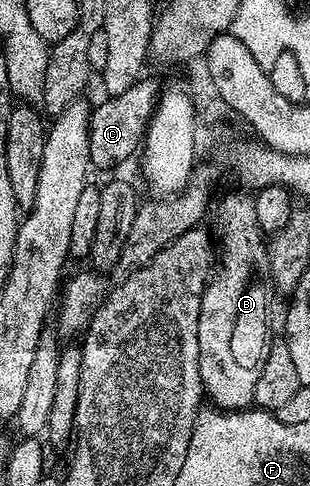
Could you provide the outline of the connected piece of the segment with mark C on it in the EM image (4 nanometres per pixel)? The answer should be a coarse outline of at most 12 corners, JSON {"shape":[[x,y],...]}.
{"shape":[[140,77],[89,120],[92,167],[140,153],[161,93]]}

